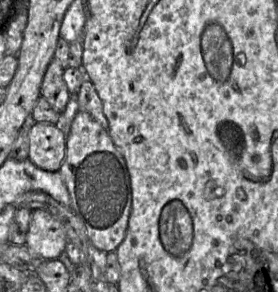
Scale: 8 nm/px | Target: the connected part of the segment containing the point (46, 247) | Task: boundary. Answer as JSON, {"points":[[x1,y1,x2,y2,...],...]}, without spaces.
{"points":[[43,209,32,211,26,246,35,256,44,260,63,258,67,242,66,231,58,219]]}

